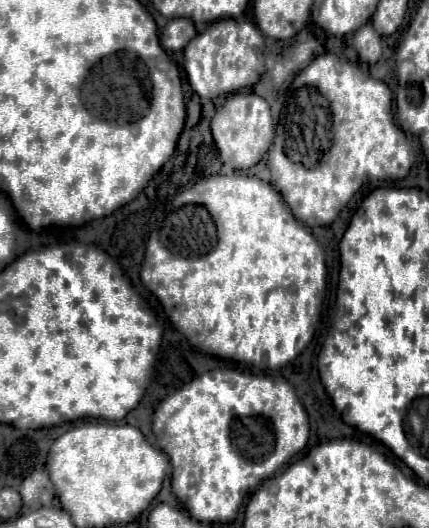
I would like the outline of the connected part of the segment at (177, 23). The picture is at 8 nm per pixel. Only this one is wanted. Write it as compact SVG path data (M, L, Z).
M174 18L166 24L160 34L160 44L164 50L178 52L196 36L196 28L188 18Z

